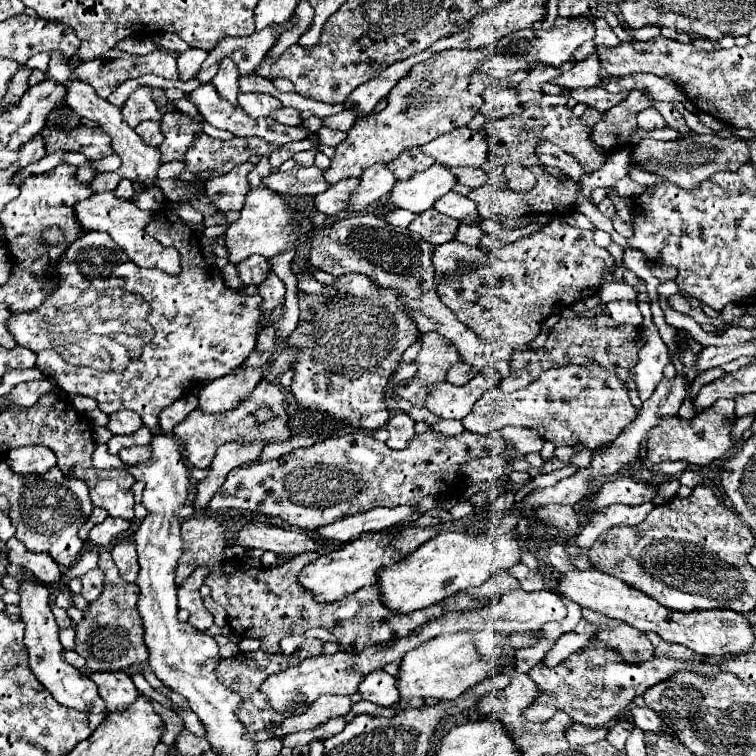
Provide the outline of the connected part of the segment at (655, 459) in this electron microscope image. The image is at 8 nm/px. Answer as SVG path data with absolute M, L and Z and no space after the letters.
M717 400L713 408L699 412L691 420L680 419L677 415L661 416L659 424L649 430L645 442L641 444L639 460L647 468L653 468L661 462L680 460L687 460L697 466L707 466L715 460L725 458L735 446L735 440L731 438L731 428L735 422L733 408L735 408L733 400Z

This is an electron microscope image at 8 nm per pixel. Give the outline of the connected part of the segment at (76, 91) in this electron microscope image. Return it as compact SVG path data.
M51 52L49 56L51 56L51 60L49 60L49 68L47 68L47 78L51 78L51 80L55 80L57 84L65 86L65 90L67 90L67 94L65 94L65 104L67 104L73 112L77 112L81 118L89 118L89 120L97 122L97 124L103 128L103 132L111 136L111 140L113 140L113 146L111 146L113 152L119 154L121 160L123 160L123 166L121 166L117 172L97 174L97 176L91 180L91 188L93 188L95 192L115 190L117 184L119 184L123 178L129 178L131 182L143 184L141 190L149 190L149 188L157 186L157 180L159 180L159 178L157 178L157 170L161 168L161 152L159 152L157 148L145 144L145 142L141 140L141 136L137 136L137 134L133 132L133 128L129 128L129 124L127 124L127 122L123 120L123 116L121 116L121 108L117 108L117 106L113 106L111 102L99 98L97 92L93 92L93 86L89 86L89 84L85 84L85 82L81 82L79 78L73 76L71 60L65 60L65 56L61 56L61 52Z

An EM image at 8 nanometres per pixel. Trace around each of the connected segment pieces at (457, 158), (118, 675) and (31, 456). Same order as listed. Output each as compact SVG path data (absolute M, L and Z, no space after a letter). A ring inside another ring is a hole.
M467 126L441 134L433 142L421 146L421 150L433 156L443 166L473 166L481 168L487 158L487 140L483 132L473 132Z
M123 670L93 672L89 678L97 684L99 696L107 704L107 712L119 712L125 706L133 704L133 700L137 700L137 696L139 696L139 690L135 688L131 676Z
M23 446L15 448L7 454L7 464L17 474L45 474L53 466L57 466L57 460L53 456L53 450L45 446Z

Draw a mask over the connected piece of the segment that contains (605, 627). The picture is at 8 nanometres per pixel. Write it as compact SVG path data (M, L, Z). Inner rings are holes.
M583 608L583 618L589 624L597 626L597 632L593 638L601 640L607 648L619 652L625 662L639 664L653 658L653 646L649 638L643 632L635 630L633 626L601 616L601 612L593 612L589 608Z

